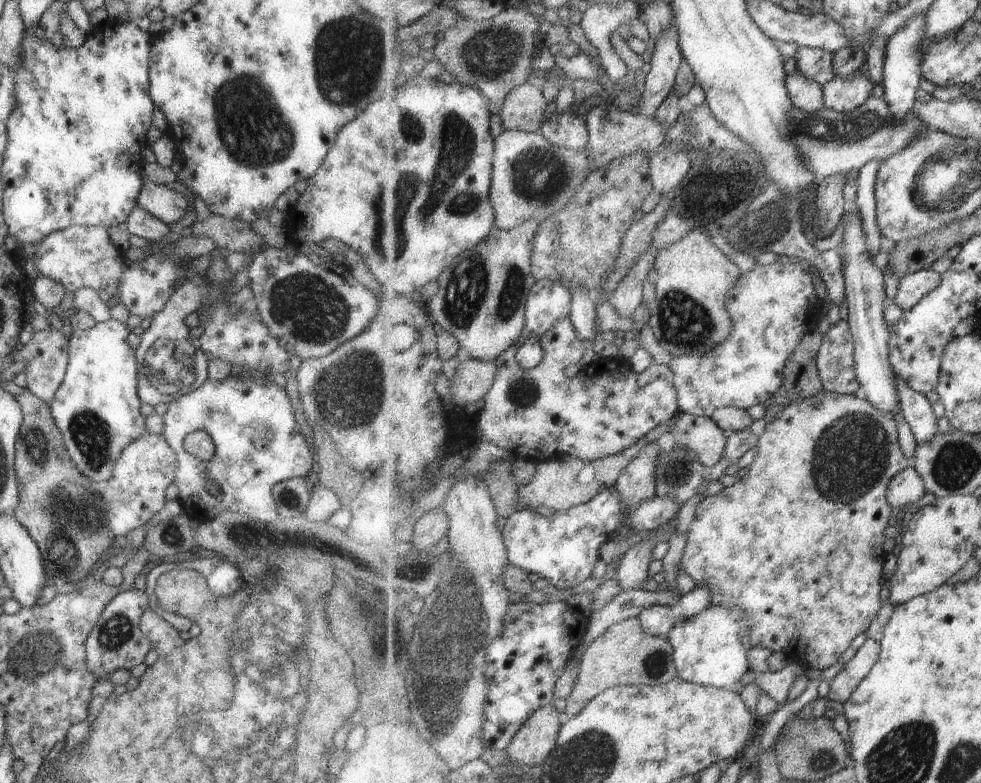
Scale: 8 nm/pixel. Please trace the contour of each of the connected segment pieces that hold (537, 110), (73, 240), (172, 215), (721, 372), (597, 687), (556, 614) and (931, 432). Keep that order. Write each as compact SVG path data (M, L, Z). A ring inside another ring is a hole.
M525 83L506 96L499 118L505 130L539 133L549 106L547 103L540 87Z
M67 225L65 228L48 232L40 240L32 260L39 275L60 282L67 293L87 287L96 292L105 290L114 299L124 263L123 258L123 253L109 242L106 228Z
M142 183L136 204L172 227L188 209L187 197L182 193L176 192L171 186L155 183Z
M775 261L770 265L757 265L751 272L743 273L738 280L738 283L727 294L727 310L731 312L731 318L733 318L733 336L729 336L727 342L718 344L711 352L704 355L681 355L678 357L673 356L670 362L670 366L673 371L673 384L678 390L678 403L680 404L680 410L682 413L691 413L692 415L702 417L712 417L714 412L721 407L739 407L740 409L751 408L755 404L768 405L773 402L774 398L781 392L781 384L784 382L784 368L788 363L789 357L795 349L798 347L799 339L803 338L807 333L815 330L815 324L819 320L819 312L821 312L821 301L817 298L817 292L815 292L815 286L813 286L813 278L806 273L803 268L803 264L799 262L795 263L781 263Z
M639 617L628 618L627 620L615 623L607 632L596 638L583 652L580 664L580 673L571 693L566 700L565 712L569 718L577 716L596 696L605 692L611 687L619 685L640 685L651 686L662 685L678 677L674 659L674 648L668 638L652 635L644 631Z
M566 601L538 605L511 604L506 629L487 649L488 702L482 737L487 749L508 750L522 726L544 706L551 705L557 681L569 659L584 642L589 616Z
M896 373L896 389L900 400L900 410L912 430L917 443L924 443L939 433L937 416L933 412L931 402L924 394L914 391L906 380Z

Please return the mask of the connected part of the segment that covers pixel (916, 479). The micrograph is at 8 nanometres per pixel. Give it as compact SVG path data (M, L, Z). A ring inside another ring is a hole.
M915 466L906 468L891 479L887 500L895 508L900 506L921 506L924 494L928 494L923 477Z

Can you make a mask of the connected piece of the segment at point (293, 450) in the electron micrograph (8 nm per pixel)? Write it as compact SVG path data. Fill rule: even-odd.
M227 375L222 381L205 379L195 390L182 394L168 402L168 408L162 415L163 438L169 448L176 454L176 470L174 484L177 486L177 499L182 512L198 523L210 519L222 510L243 513L259 522L270 523L276 516L276 506L270 490L279 481L291 477L307 476L311 468L311 452L301 435L289 397L283 388L272 381L265 384L257 383L255 376ZM194 430L205 431L213 441L214 451L206 461L199 460L185 452L182 447L182 438ZM214 482L219 486L222 496L212 496L205 484Z

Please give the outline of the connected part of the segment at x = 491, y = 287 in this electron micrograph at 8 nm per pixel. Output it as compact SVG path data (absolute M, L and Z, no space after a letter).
M539 219L530 220L510 231L495 226L482 243L462 254L461 262L453 261L438 278L438 292L426 305L438 328L453 333L469 356L495 361L519 340L519 336L523 336L526 326L526 302L537 281L532 271L532 257L534 238L540 222Z

